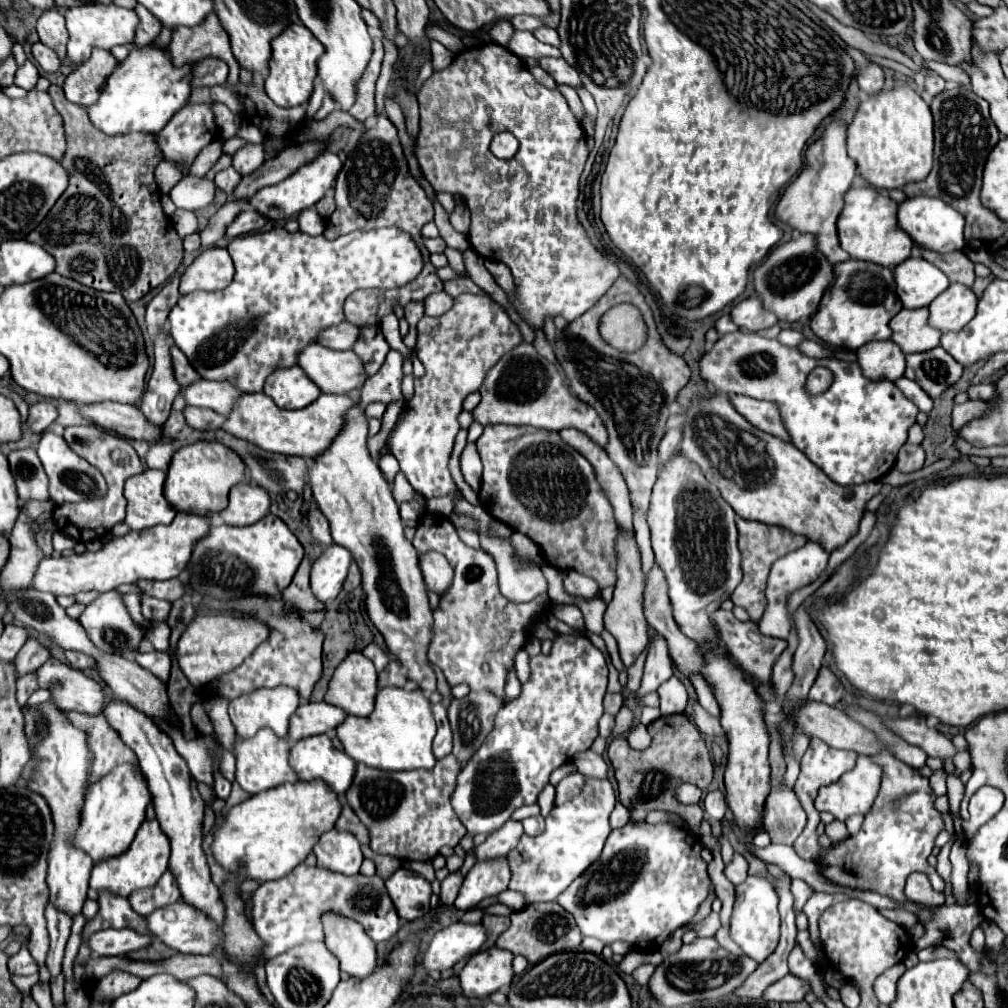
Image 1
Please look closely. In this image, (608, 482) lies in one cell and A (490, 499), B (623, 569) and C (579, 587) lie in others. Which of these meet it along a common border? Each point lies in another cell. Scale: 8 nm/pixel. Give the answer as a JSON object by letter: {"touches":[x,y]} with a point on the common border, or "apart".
{"A":{"touches":[594,475]},"B":{"touches":[624,527]},"C":"apart"}

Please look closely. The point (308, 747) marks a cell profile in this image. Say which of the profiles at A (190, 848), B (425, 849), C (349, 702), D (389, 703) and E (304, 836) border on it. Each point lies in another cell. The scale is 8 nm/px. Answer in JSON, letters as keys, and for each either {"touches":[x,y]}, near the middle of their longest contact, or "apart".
{"A":"apart","B":{"touches":[352,779]},"C":"apart","D":{"touches":[349,756]},"E":{"touches":[325,783]}}

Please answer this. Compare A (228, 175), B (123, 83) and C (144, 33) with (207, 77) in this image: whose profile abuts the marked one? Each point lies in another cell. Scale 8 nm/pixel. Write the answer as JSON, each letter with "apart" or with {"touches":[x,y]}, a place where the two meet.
{"A":"apart","B":{"touches":[192,76]},"C":"apart"}

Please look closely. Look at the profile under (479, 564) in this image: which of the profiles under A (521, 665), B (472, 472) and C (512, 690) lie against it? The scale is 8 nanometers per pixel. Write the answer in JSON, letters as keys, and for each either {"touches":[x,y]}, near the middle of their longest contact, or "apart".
{"A":{"touches":[515,656]},"B":"apart","C":{"touches":[504,682]}}

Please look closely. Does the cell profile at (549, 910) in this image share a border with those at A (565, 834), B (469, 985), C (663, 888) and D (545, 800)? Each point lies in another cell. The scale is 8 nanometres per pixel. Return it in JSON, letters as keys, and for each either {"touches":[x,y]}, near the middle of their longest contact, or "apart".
{"A":{"touches":[542,901]},"B":{"touches":[505,949]},"C":{"touches":[570,914]},"D":"apart"}

